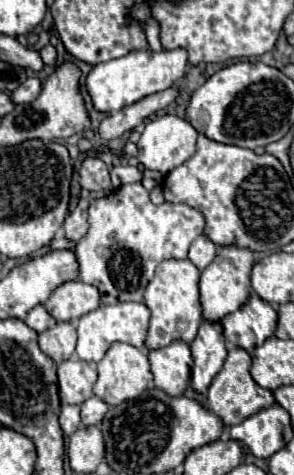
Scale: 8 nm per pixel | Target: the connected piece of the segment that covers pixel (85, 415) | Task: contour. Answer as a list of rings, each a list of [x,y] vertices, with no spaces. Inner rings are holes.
[[[96,396],[88,398],[86,402],[82,402],[82,424],[84,426],[92,426],[98,424],[108,412],[108,404]]]

